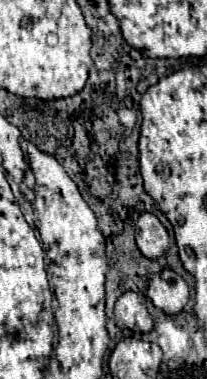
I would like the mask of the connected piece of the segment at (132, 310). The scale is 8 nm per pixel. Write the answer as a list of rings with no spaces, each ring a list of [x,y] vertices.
[[[125,292],[115,302],[115,320],[123,322],[133,332],[151,332],[153,320],[143,304],[143,300],[135,292]]]

